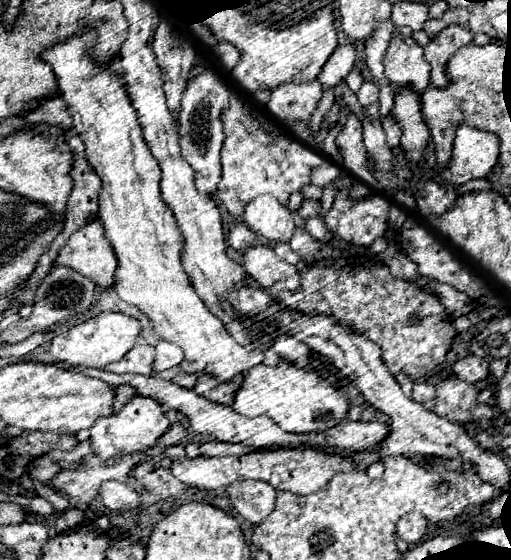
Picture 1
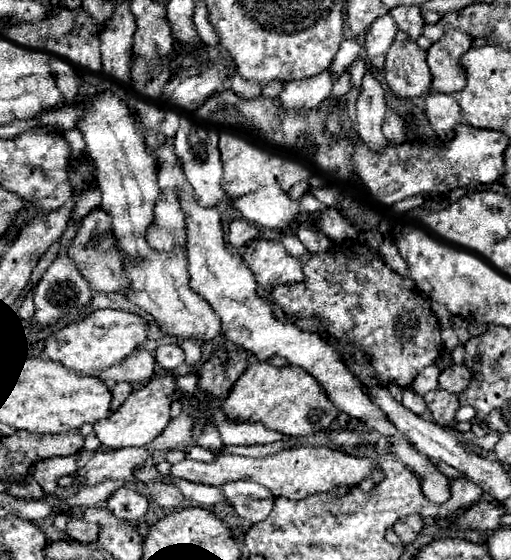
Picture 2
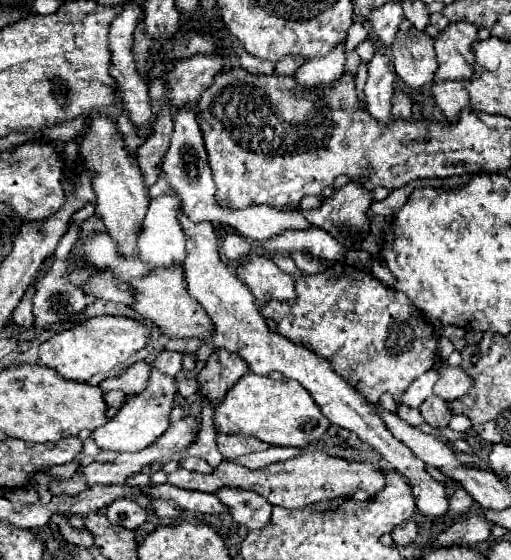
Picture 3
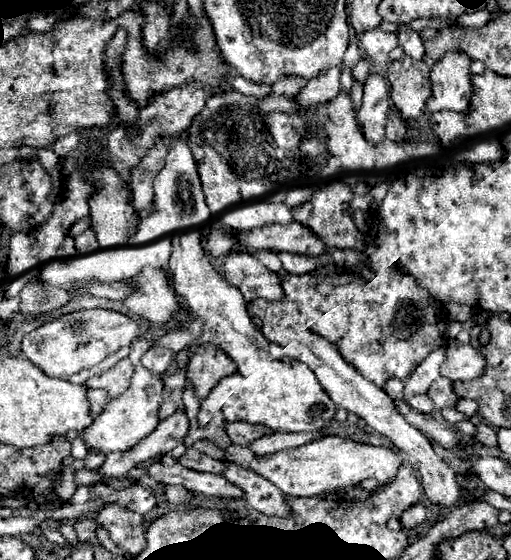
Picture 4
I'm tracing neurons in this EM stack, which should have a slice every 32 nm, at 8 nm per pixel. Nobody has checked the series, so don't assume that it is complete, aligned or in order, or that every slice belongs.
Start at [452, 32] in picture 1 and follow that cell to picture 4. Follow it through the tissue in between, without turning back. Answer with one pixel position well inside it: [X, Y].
[452, 77]

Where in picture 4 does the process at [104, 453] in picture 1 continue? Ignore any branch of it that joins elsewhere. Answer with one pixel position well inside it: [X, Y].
[133, 415]

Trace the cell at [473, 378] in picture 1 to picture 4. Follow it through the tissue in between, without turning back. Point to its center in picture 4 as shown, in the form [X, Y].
[463, 363]

